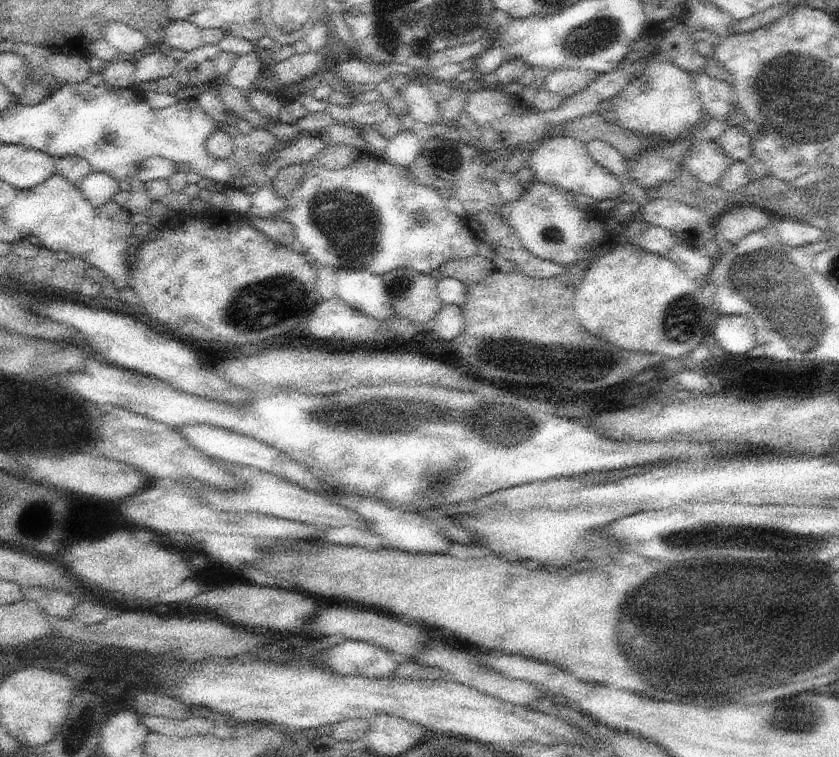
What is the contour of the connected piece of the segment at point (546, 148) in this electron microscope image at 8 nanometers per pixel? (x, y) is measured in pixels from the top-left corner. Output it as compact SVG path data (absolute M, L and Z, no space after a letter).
M551 136L543 138L539 144L533 146L533 156L531 156L531 170L533 178L543 182L543 184L553 184L557 188L565 188L567 192L573 192L573 196L587 194L591 198L605 200L605 198L615 198L623 196L623 186L621 182L603 166L599 166L587 152L587 144L575 138L567 136Z

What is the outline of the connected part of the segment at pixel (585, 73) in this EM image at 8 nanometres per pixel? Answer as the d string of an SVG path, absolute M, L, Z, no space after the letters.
M553 70L551 74L547 74L547 78L543 80L543 90L549 90L557 96L561 96L563 100L579 94L581 90L585 90L587 86L591 86L595 80L599 78L599 74L595 70Z

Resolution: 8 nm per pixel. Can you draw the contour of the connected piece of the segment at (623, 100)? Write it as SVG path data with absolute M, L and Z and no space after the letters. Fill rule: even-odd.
M649 60L645 70L635 76L615 98L611 98L611 110L617 114L615 124L621 128L651 136L651 138L665 138L667 142L685 138L703 118L703 104L699 92L695 88L693 76L679 68L677 64L665 60Z

